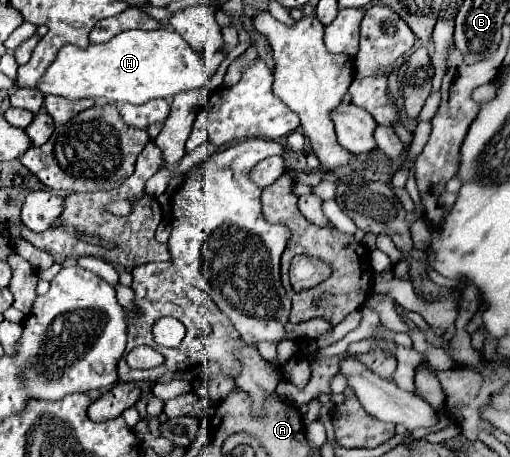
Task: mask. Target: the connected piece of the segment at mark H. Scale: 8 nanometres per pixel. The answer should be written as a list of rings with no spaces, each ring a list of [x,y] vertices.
[[[164,28],[154,32],[126,30],[104,44],[90,44],[88,48],[62,46],[36,88],[42,94],[64,96],[68,100],[104,98],[110,102],[144,104],[154,98],[170,98],[182,90],[200,88],[222,60],[222,52],[212,60],[198,56],[176,32]]]

